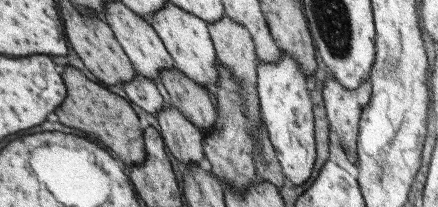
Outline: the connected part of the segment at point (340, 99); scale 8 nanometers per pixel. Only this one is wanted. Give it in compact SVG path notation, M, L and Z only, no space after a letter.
M328 73L323 83L321 96L329 121L329 130L336 133L342 153L354 165L357 163L359 118L362 116L363 107L370 101L371 83L368 81L357 89L348 90Z

